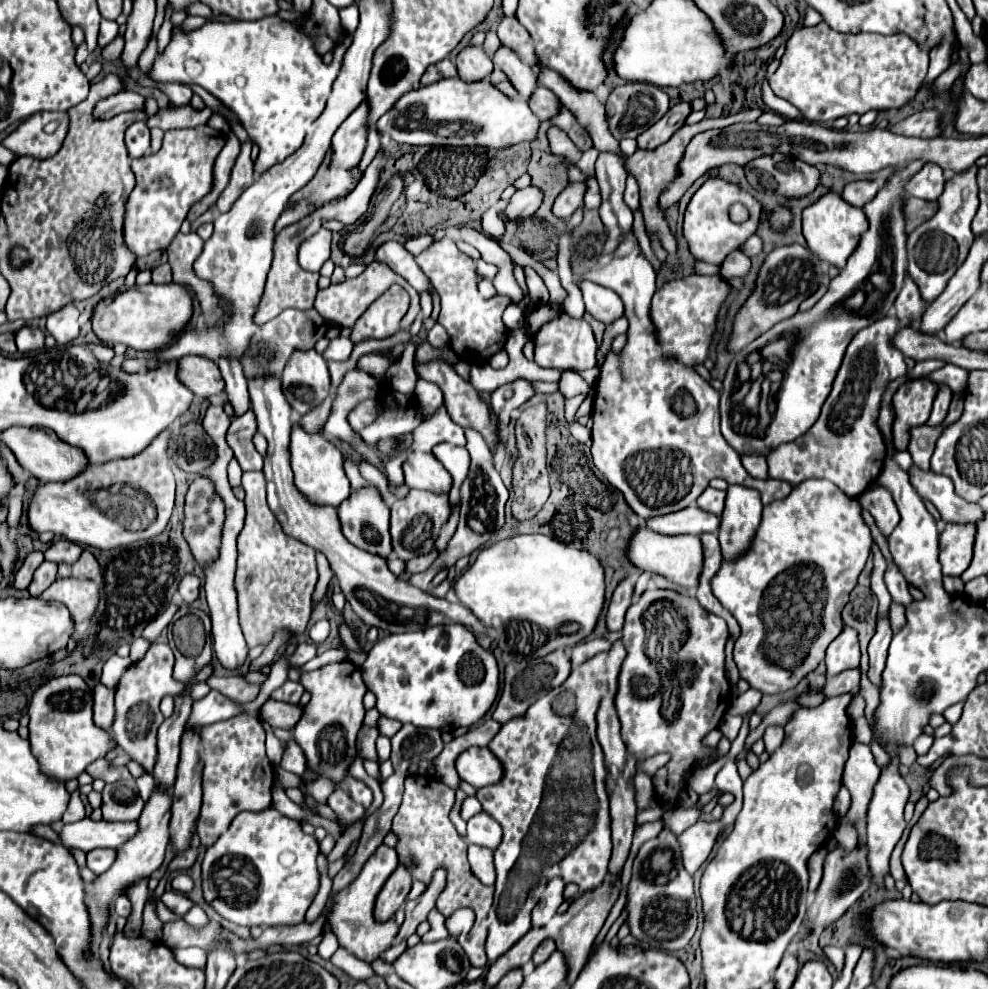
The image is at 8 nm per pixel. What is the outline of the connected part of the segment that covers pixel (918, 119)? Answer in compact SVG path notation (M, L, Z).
M934 109L914 113L908 119L894 125L890 131L900 133L900 135L908 135L908 137L936 137L940 133L938 113Z

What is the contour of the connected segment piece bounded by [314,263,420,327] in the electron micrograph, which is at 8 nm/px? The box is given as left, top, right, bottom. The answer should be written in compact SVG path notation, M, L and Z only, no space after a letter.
M370 263L362 275L354 277L354 279L346 279L344 283L338 283L338 285L330 285L326 289L320 289L318 295L316 295L316 301L314 301L314 309L324 317L328 319L330 323L338 323L340 325L340 315L342 315L342 325L344 327L352 327L356 323L356 319L360 319L360 315L370 307L370 303L374 303L377 298L388 291L394 283L402 285L408 295L410 295L410 309L408 309L408 315L406 315L406 323L412 325L416 315L420 313L420 299L418 299L418 291L412 289L400 275L396 275L390 267L386 267L384 263Z

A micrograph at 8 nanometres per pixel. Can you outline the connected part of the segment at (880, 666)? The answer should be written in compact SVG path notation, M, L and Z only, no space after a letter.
M888 615L878 617L876 633L874 633L874 637L870 641L870 647L868 647L868 653L870 653L870 671L868 671L868 677L876 685L880 685L880 675L884 671L886 651L888 651L890 641L892 641L892 627L888 623Z

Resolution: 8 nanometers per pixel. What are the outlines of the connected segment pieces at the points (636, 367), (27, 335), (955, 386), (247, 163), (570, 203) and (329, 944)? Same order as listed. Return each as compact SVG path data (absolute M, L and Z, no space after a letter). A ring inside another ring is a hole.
M644 255L638 257L612 257L606 265L594 269L592 273L582 275L576 284L582 279L590 280L602 287L608 287L620 295L620 299L626 305L624 317L628 319L628 343L624 345L624 351L616 355L614 351L608 353L600 377L594 385L594 409L592 409L592 461L594 465L604 473L604 477L618 489L622 491L624 499L632 507L636 515L642 519L652 519L668 513L676 513L682 507L694 505L698 495L708 487L712 477L720 477L730 485L742 485L756 489L760 493L761 501L764 505L772 501L780 501L786 495L790 495L790 485L782 481L768 481L752 479L742 463L740 455L728 447L724 437L720 435L720 415L718 415L718 405L720 405L720 395L718 391L706 383L696 371L690 371L688 367L664 357L656 345L656 329L650 321L650 299L656 291L656 273L650 261L646 261ZM660 449L672 449L672 451L682 451L682 453L650 453L650 451L660 451Z
M30 325L18 329L14 333L14 337L16 337L16 345L18 345L18 351L20 353L28 353L28 351L42 349L44 347L44 339L46 339L46 335L44 335L42 329L30 327Z
M946 365L946 367L942 367L938 371L932 371L932 373L924 375L924 377L930 379L930 381L934 381L934 383L940 383L940 381L948 383L954 393L964 393L966 387L968 387L968 375L970 375L968 369Z
M242 143L242 151L236 159L236 165L232 169L232 177L228 187L222 191L222 195L218 197L218 211L226 213L232 209L232 203L236 203L236 199L250 187L250 183L254 181L254 169L252 169L252 159L250 159L250 145Z
M570 183L554 201L552 213L560 219L570 219L572 213L582 205L582 195L584 195L584 183Z
M326 929L326 931L324 931L324 939L322 939L322 943L318 945L318 955L324 957L324 959L330 959L330 955L332 955L336 949L338 949L338 939L336 939L336 935L332 935L330 929Z

